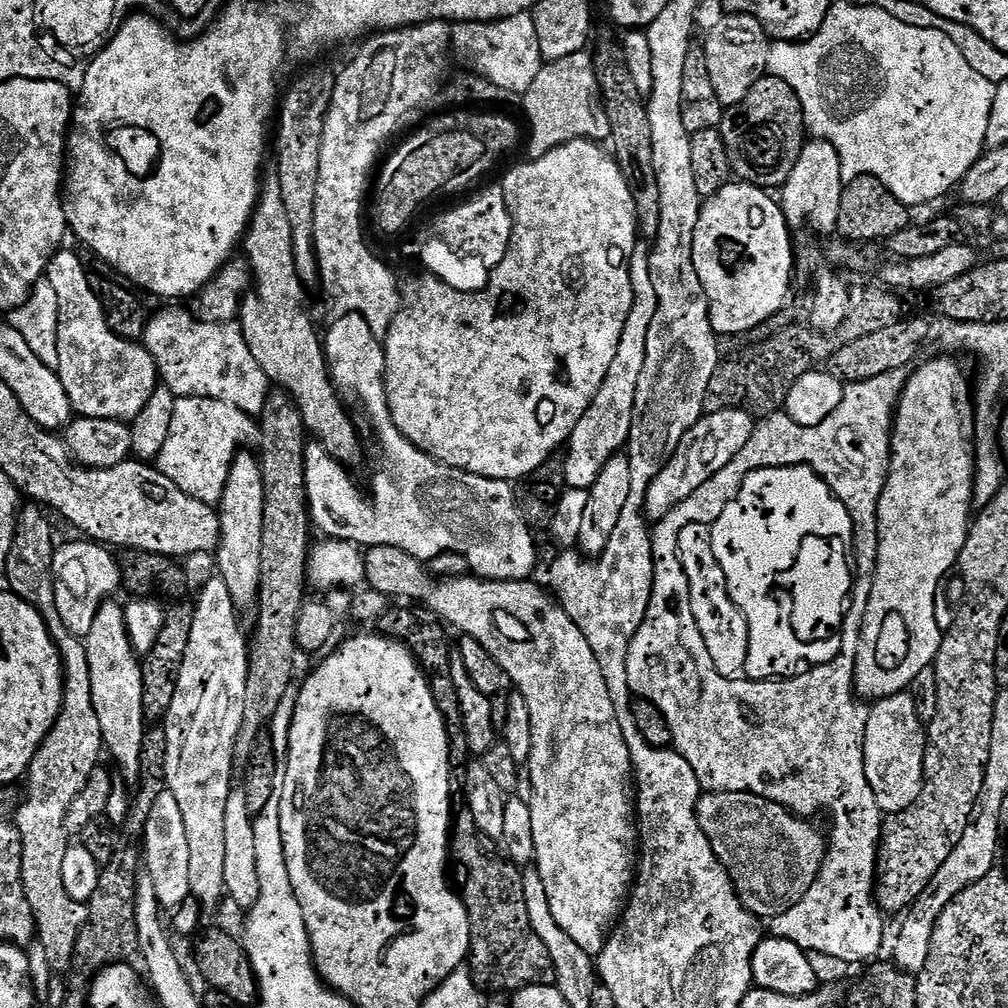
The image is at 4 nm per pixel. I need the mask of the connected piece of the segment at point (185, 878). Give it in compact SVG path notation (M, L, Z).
M165 790L158 794L154 810L150 810L147 820L142 825L144 844L142 852L146 857L146 874L154 878L154 894L158 894L161 909L175 910L184 900L192 896L190 890L190 846L186 842L186 822L182 822L182 810L178 798Z

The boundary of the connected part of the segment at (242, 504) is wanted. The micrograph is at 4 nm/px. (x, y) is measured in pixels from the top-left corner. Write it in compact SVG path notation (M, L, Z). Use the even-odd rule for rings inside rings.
M241 450L228 475L224 494L220 499L220 546L214 559L220 563L219 579L226 582L237 609L255 609L260 598L262 578L262 522L264 521L264 470L261 461Z

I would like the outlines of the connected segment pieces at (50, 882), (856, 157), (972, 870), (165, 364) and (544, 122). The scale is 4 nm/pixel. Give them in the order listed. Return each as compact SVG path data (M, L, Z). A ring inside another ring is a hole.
M36 504L21 509L10 558L2 572L8 575L7 587L12 593L38 610L56 649L60 651L60 661L64 663L64 697L60 713L28 767L28 789L22 792L22 803L14 813L14 823L20 832L20 876L35 914L38 944L45 948L53 973L64 974L71 969L78 936L88 921L87 904L70 898L66 882L62 882L62 862L70 846L66 814L70 802L74 802L82 786L86 786L86 778L90 778L101 763L100 752L102 756L105 747L102 726L98 726L98 710L94 710L94 694L90 691L90 661L86 658L86 646L83 639L62 622L62 614L58 614L52 573L58 540L52 537L52 526L44 515L45 511Z
M847 2L833 3L817 32L813 32L811 36L799 42L776 40L769 47L767 75L782 78L782 82L786 82L790 90L798 94L798 102L802 102L804 111L805 129L815 139L830 142L830 146L838 150L842 178L846 182L859 176L873 176L888 187L890 194L894 194L894 198L909 206L928 204L931 200L946 195L951 188L953 191L963 180L964 175L972 169L974 162L978 162L986 151L986 130L990 126L990 110L994 106L995 87L990 86L988 80L982 78L982 74L966 62L964 51L954 46L954 42L950 42L946 34L922 26L908 26L884 9L871 8L868 5L850 5Z
M938 866L938 874L934 874L934 878L926 886L923 894L912 903L911 908L903 913L904 921L900 924L900 933L897 934L896 941L892 944L893 957L891 956L891 959L897 968L913 974L919 974L923 970L926 966L926 958L930 954L932 931L942 910L946 910L950 901L958 894L962 894L966 886L986 878L993 870L991 866L946 866L946 868Z
M164 306L161 312L153 311L142 343L154 358L156 371L163 385L178 398L197 396L214 398L218 402L230 402L247 416L259 418L270 395L270 381L258 366L239 323L211 324L197 320L191 311L180 306Z
M586 50L570 54L552 63L545 63L543 70L534 78L534 86L523 93L522 109L528 116L532 136L527 155L531 160L545 157L567 140L587 138L597 142L611 139L609 116L601 98L597 82L595 59Z

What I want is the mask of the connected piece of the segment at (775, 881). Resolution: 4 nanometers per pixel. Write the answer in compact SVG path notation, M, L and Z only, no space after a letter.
M708 792L701 795L696 813L702 830L708 835L708 841L713 846L719 845L722 849L722 859L732 874L732 882L736 886L736 893L739 894L744 908L750 910L756 917L773 918L782 915L795 906L814 886L824 865L826 836L825 833L823 836L822 833L815 832L808 825L811 823L807 819L789 812L778 802L749 792Z

